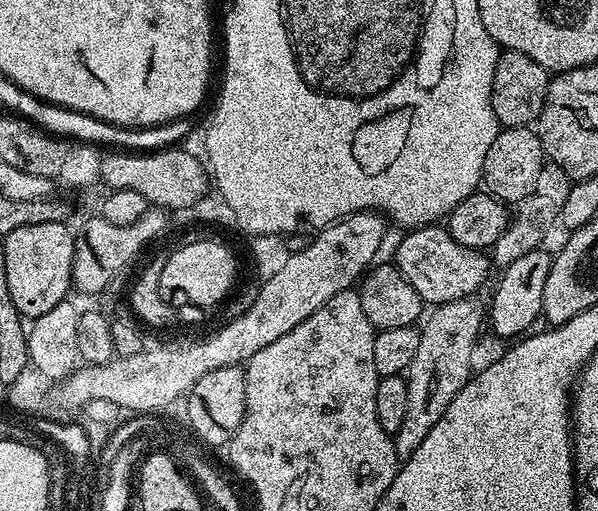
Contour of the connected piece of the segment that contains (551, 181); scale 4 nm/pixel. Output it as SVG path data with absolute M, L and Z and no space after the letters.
M551 161L545 162L541 173L538 173L534 192L517 204L503 236L498 237L491 248L490 257L495 268L509 267L526 253L543 250L548 245L546 243L561 232L562 208L569 197L572 184L569 175L560 165Z

